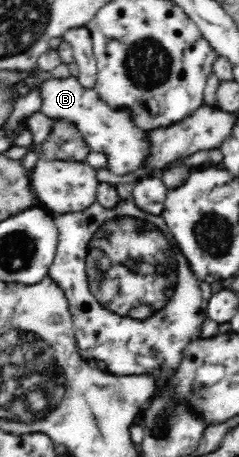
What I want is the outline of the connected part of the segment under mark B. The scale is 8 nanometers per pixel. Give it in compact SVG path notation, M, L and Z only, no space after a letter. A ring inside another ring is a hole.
M56 74L45 80L40 86L42 106L40 112L57 122L73 124L83 136L91 151L106 155L107 168L117 175L125 175L137 170L147 154L148 132L137 128L127 112L116 112L99 99L97 92L85 88L79 78L65 74Z

